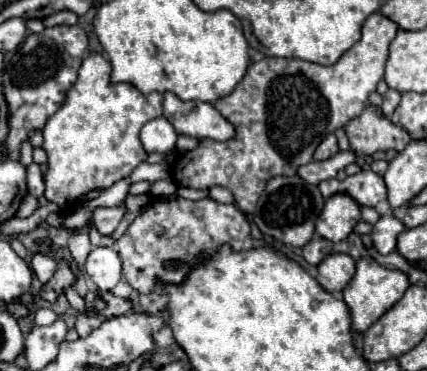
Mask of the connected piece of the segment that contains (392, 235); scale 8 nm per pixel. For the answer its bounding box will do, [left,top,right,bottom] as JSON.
[371,214,405,254]

